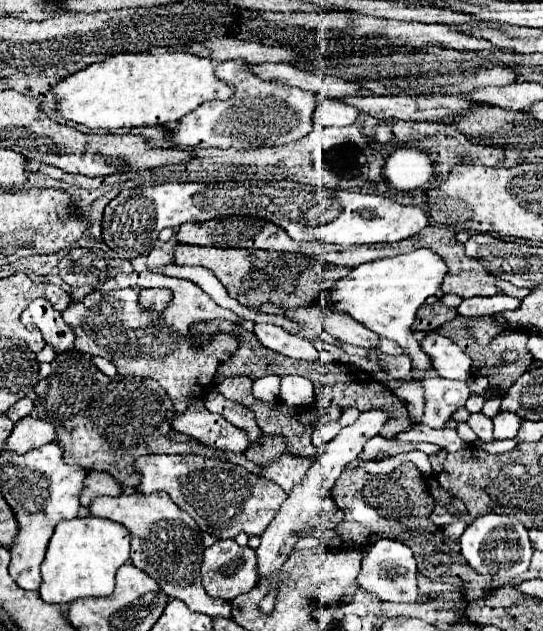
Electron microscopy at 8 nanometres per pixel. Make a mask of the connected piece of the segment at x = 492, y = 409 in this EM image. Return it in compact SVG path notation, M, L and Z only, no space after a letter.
M490 396L490 398L486 400L482 412L484 412L488 418L492 418L492 416L496 416L496 414L500 412L500 404L502 404L502 396Z

